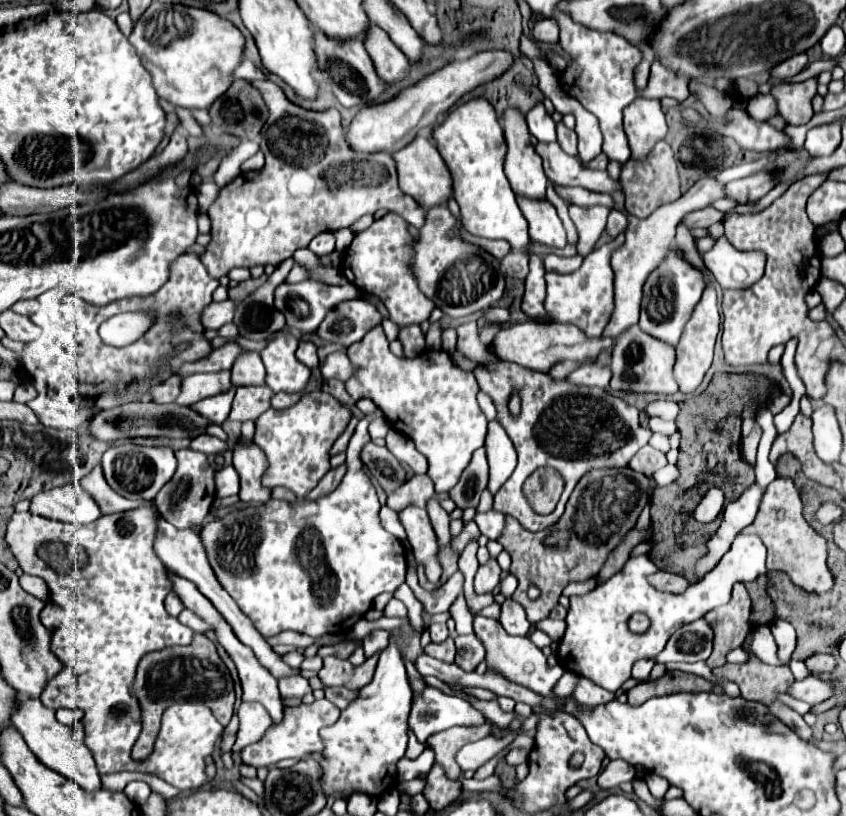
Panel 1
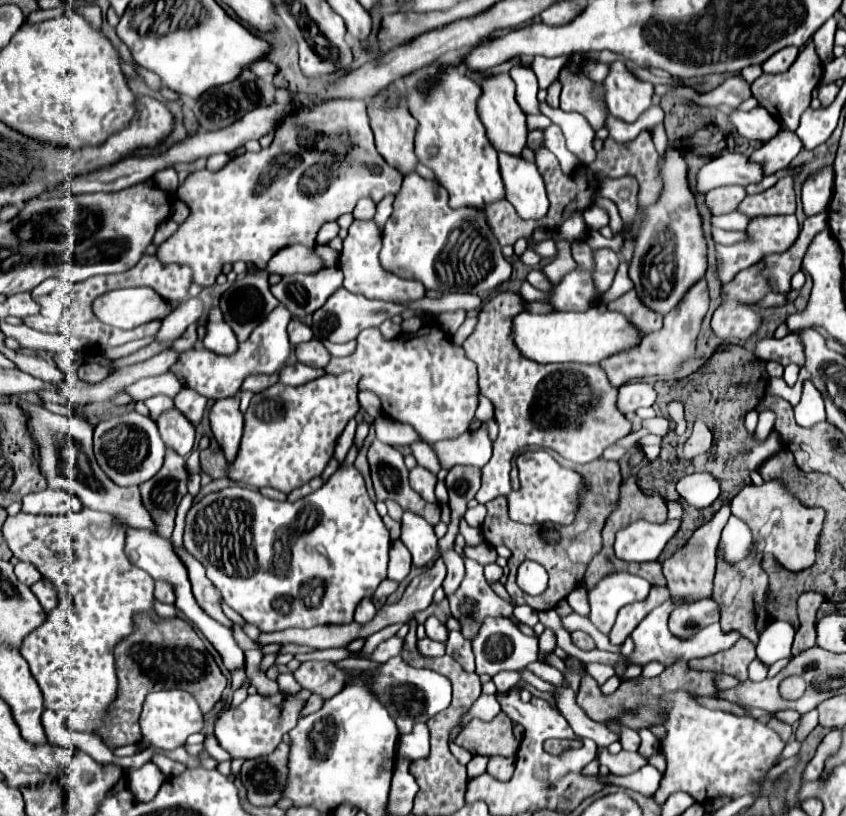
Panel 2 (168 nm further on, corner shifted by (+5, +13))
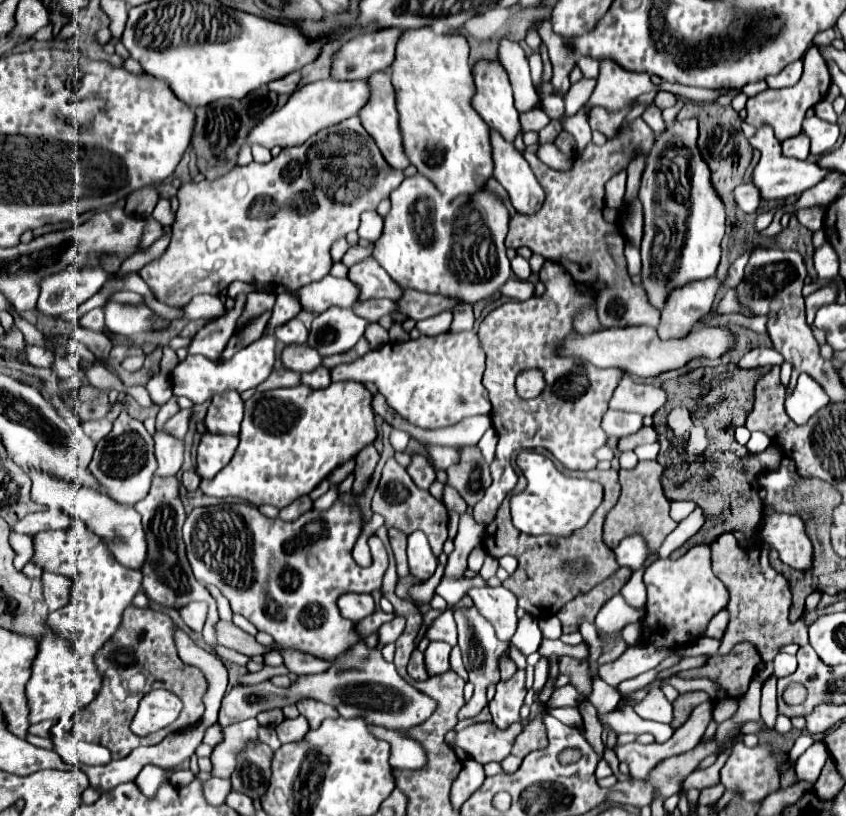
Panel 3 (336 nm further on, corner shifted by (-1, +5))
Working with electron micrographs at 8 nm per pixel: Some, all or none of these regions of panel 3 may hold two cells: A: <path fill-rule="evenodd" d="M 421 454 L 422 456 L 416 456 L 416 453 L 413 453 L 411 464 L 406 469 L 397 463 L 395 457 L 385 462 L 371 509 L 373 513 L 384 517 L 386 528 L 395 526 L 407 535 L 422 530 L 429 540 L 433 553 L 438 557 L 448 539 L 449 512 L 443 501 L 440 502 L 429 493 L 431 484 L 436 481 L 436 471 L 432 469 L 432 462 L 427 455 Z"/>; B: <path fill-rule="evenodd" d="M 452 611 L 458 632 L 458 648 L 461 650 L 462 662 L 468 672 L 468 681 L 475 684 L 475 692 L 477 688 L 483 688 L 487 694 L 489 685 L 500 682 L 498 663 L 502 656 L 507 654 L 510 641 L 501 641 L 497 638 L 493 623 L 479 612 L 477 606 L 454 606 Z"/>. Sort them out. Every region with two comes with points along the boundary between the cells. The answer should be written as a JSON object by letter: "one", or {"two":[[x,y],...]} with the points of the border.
{"A":{"two":[[406,468],[406,472],[412,481],[421,489],[428,491]]},"B":"one"}

